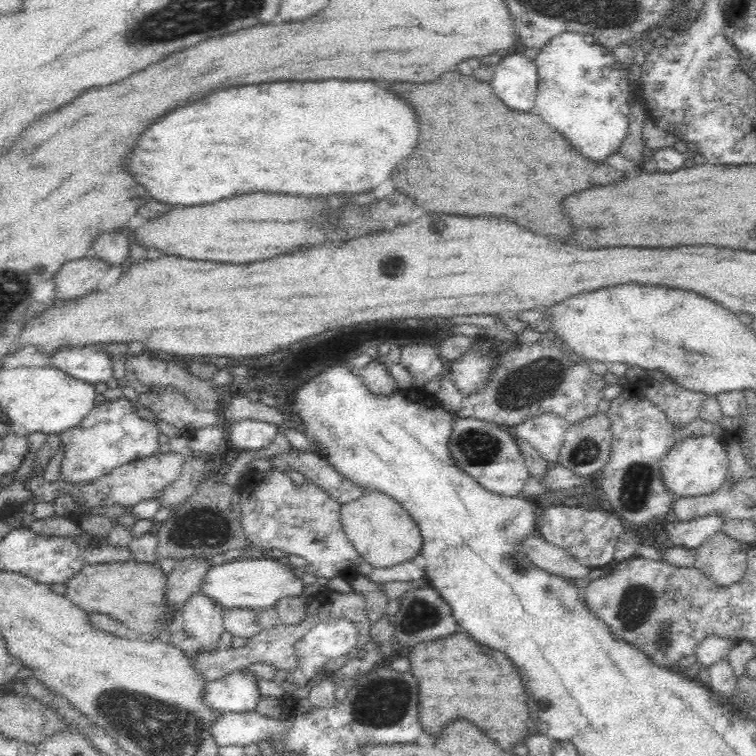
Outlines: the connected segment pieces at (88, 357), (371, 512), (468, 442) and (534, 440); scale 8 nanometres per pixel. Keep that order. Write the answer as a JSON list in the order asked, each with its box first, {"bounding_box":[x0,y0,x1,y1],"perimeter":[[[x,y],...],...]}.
[{"bounding_box":[50,346,114,386],"perimeter":[[[96,346],[64,348],[56,352],[50,366],[60,368],[62,372],[68,372],[68,376],[88,382],[92,386],[106,384],[114,374],[110,354],[104,348]]]},{"bounding_box":[342,490,424,568],"perimeter":[[[368,490],[356,502],[342,506],[342,526],[346,536],[356,546],[358,554],[374,568],[388,568],[416,560],[424,548],[420,526],[410,516],[410,512],[400,502],[378,490]]]},{"bounding_box":[448,414,530,496],"perimeter":[[[454,414],[454,424],[452,432],[448,434],[448,456],[452,458],[452,464],[462,470],[466,476],[470,476],[478,486],[488,490],[490,494],[498,496],[520,496],[522,490],[526,488],[526,480],[530,478],[526,460],[522,458],[514,434],[504,428],[496,426],[492,422],[482,422],[476,418],[460,418]]]},{"bounding_box":[514,414,570,464],"perimeter":[[[542,414],[536,418],[530,418],[514,428],[514,434],[518,438],[524,438],[532,448],[548,462],[558,464],[558,452],[564,444],[566,432],[570,424],[568,420],[554,416],[554,414]]]}]

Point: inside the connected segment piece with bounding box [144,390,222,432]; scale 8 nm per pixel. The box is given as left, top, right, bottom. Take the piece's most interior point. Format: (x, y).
(170, 406)

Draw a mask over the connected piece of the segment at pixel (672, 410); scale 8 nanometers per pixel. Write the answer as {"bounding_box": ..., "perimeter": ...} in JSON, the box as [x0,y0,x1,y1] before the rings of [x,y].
{"bounding_box":[646,374,708,428],"perimeter":[[[646,374],[646,376],[650,380],[650,386],[646,388],[646,400],[652,402],[652,406],[656,406],[656,410],[664,412],[668,422],[674,428],[688,426],[692,420],[700,418],[702,404],[708,398],[706,394],[686,390],[672,380],[658,382],[650,374]]]}

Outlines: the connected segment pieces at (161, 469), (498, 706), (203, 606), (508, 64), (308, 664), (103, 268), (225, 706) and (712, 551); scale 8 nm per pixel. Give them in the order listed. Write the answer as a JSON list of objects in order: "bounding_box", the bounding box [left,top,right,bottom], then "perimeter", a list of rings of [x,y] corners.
[{"bounding_box":[80,452,188,506],"perimeter":[[[156,452],[148,458],[140,458],[140,460],[116,466],[110,474],[96,480],[92,486],[86,486],[80,498],[84,498],[88,506],[136,506],[142,500],[158,500],[164,494],[164,490],[168,490],[168,486],[172,486],[182,476],[186,462],[188,462],[186,454]]]},{"bounding_box":[406,632,530,750],"perimeter":[[[464,632],[418,644],[406,652],[406,658],[412,664],[410,672],[416,676],[420,688],[420,722],[430,736],[440,736],[448,722],[466,718],[502,750],[510,750],[530,738],[530,730],[522,726],[530,718],[530,708],[526,706],[528,696],[516,666],[502,652],[480,646]]]},{"bounding_box":[182,590,224,652],"perimeter":[[[204,590],[192,592],[182,604],[186,636],[202,644],[200,652],[214,652],[224,644],[224,606],[210,598]]]},{"bounding_box":[492,54,538,112],"perimeter":[[[522,54],[506,56],[498,66],[492,80],[494,94],[512,110],[528,112],[538,98],[538,66]]]},{"bounding_box":[274,618,358,704],"perimeter":[[[326,618],[324,622],[316,624],[298,644],[296,644],[296,654],[298,654],[298,668],[294,672],[282,672],[282,670],[276,670],[276,676],[274,676],[274,684],[284,688],[286,696],[290,696],[292,692],[292,698],[286,698],[284,696],[284,702],[288,704],[296,704],[298,700],[310,696],[310,690],[314,684],[318,684],[318,680],[326,678],[328,674],[326,672],[318,672],[318,668],[322,668],[324,664],[334,664],[338,658],[346,656],[354,646],[356,646],[356,638],[358,638],[358,630],[356,630],[356,624],[348,622],[348,620],[334,620],[334,618]]]},{"bounding_box":[56,256,110,298],"perimeter":[[[82,256],[64,262],[56,272],[56,296],[78,298],[80,294],[88,294],[88,290],[96,290],[108,268],[110,262],[96,256]]]},{"bounding_box":[206,666,260,714],"perimeter":[[[248,666],[228,676],[222,676],[216,682],[208,682],[206,702],[208,706],[224,710],[226,714],[256,712],[256,704],[260,702],[258,676]]]},{"bounding_box":[696,532,752,586],"perimeter":[[[718,532],[696,550],[696,568],[716,586],[732,586],[746,574],[750,548],[752,544],[742,544]]]}]

